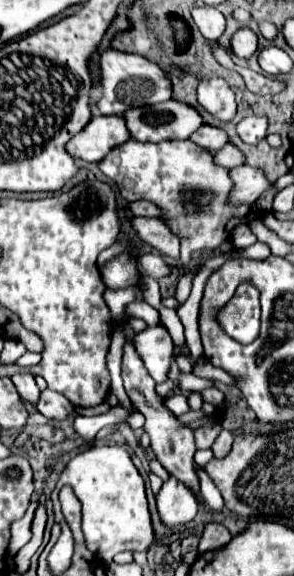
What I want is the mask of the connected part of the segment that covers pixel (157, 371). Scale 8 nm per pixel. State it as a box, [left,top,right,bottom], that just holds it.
[134,324,174,382]

